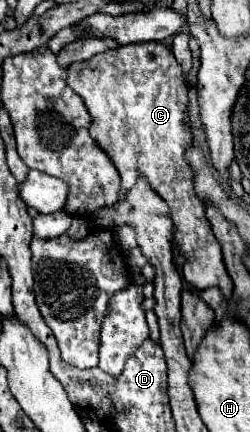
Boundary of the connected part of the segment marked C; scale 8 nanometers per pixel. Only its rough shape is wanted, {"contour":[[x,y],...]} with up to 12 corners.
{"contour":[[162,41],[68,67],[90,135],[170,205],[198,291],[233,282],[194,195],[182,67]]}

